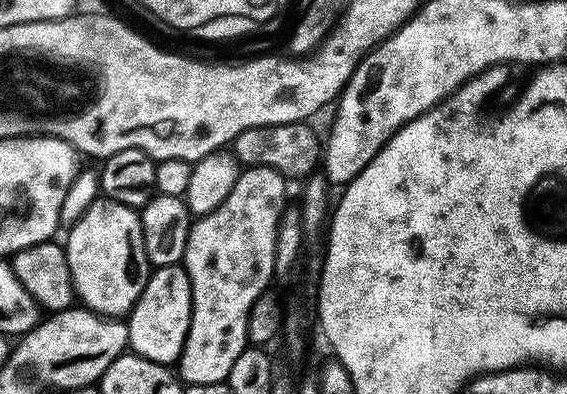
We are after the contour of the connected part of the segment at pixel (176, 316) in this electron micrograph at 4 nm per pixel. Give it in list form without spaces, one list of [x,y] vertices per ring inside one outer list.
[[[159,268],[154,269],[152,274],[157,277],[157,282],[151,282],[153,286],[147,282],[145,287],[149,289],[149,294],[146,292],[141,294],[145,297],[145,302],[137,300],[137,303],[141,305],[141,310],[136,307],[132,309],[137,314],[137,318],[128,315],[128,338],[137,338],[136,346],[141,346],[141,352],[145,350],[141,357],[148,358],[153,354],[150,358],[152,362],[169,364],[169,354],[173,354],[173,350],[181,354],[185,347],[186,339],[181,337],[181,334],[186,338],[188,336],[189,325],[185,322],[185,314],[192,316],[193,302],[192,292],[185,294],[185,281],[189,279],[189,275],[181,278],[184,272],[186,271],[182,270],[180,274],[162,274]]]

